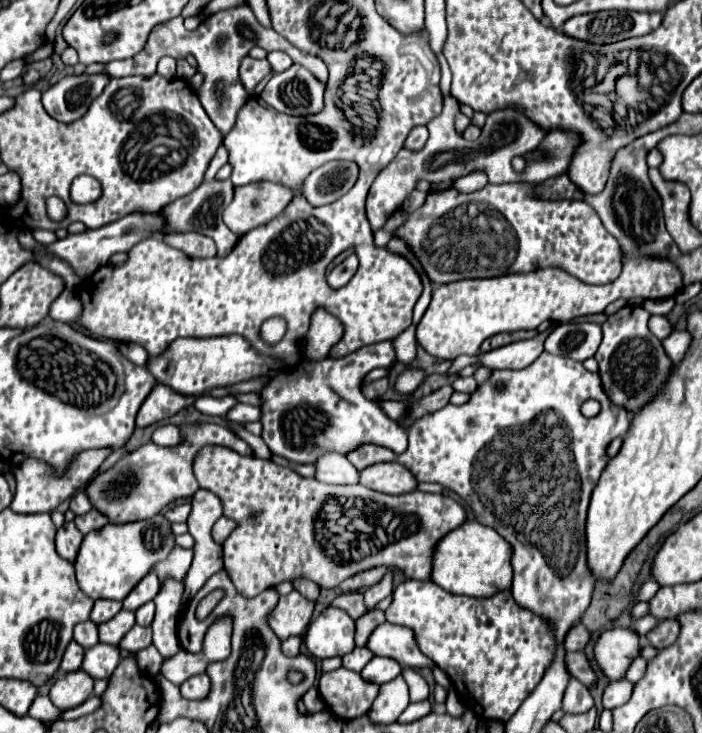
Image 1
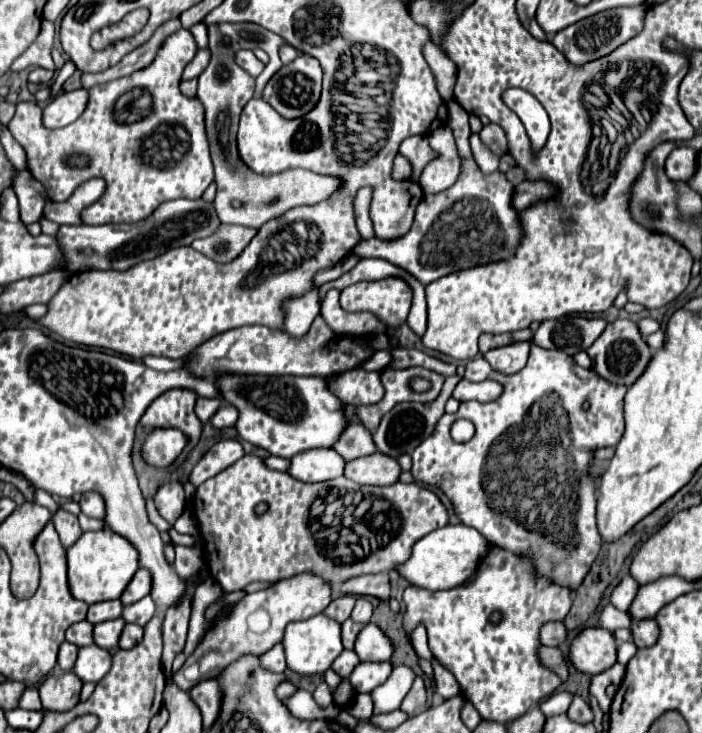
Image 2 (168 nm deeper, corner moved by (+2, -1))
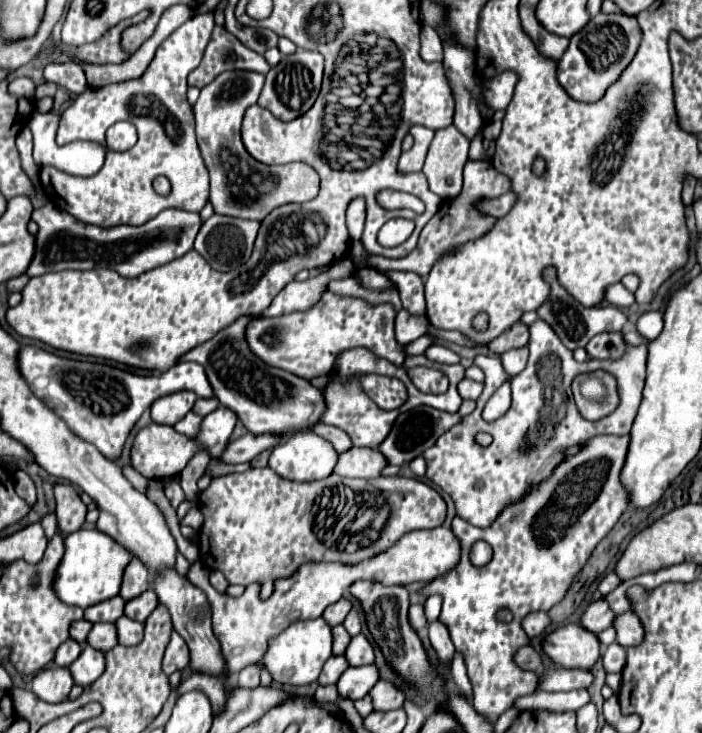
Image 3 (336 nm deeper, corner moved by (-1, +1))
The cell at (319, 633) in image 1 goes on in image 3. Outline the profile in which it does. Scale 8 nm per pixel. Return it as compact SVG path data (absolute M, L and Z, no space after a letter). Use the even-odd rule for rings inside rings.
M321 616L315 620L299 620L299 622L293 622L291 626L287 626L277 638L273 638L269 642L269 650L263 658L263 662L275 682L303 686L303 684L311 684L319 678L321 666L331 658L331 654L333 654L331 626Z

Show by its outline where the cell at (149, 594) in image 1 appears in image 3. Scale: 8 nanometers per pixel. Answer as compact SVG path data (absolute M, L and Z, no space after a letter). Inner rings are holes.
M133 558L129 566L125 568L123 584L121 584L121 598L131 600L143 594L149 588L149 572L145 570L145 564L139 558Z

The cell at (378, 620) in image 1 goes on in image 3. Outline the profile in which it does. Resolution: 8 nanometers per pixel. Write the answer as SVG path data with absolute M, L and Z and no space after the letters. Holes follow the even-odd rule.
M343 624L335 626L333 628L333 654L345 654L349 642L351 642L351 636L345 630L345 626Z

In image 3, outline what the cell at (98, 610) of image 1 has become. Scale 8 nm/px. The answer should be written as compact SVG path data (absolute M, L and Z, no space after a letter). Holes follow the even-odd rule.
M113 596L105 602L89 606L85 610L85 620L93 624L95 622L117 622L123 616L123 606L125 606L125 600L121 596Z

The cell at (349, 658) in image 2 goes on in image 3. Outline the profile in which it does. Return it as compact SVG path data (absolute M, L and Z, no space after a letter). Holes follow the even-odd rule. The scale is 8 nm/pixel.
M331 656L329 662L325 662L323 666L323 672L321 672L321 678L319 678L319 684L337 684L339 676L349 668L349 662L345 656Z

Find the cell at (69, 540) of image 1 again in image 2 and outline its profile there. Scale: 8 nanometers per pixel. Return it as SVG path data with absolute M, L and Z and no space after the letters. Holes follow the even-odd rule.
M58 508L58 512L52 514L52 522L54 522L56 532L60 534L60 542L64 548L72 546L82 534L82 530L78 526L78 518L74 514L66 512L64 508Z

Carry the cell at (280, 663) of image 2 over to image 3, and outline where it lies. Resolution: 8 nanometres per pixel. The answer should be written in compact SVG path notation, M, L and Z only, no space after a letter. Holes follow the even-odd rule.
M259 664L245 666L237 674L237 684L239 686L247 686L247 688L255 688L255 686L259 686L259 674L261 674L261 666Z

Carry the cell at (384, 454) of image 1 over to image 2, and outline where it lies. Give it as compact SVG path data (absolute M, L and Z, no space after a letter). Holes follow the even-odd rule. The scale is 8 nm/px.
M358 422L348 424L332 448L344 460L354 460L356 456L360 458L360 456L368 456L368 454L376 452L372 434L366 432L366 428L362 428L362 424L358 424Z

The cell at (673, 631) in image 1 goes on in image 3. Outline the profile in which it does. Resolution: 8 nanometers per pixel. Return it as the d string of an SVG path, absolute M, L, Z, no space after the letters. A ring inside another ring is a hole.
M633 612L619 614L615 618L615 624L613 626L617 630L617 642L621 646L625 646L625 648L637 646L643 640L643 636L645 636L645 628L641 626L641 620Z

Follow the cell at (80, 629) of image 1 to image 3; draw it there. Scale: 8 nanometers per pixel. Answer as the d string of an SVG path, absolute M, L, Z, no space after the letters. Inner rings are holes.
M77 620L77 622L71 624L69 634L71 634L73 640L77 640L81 646L85 646L85 644L87 644L87 634L89 634L91 626L93 626L93 624L87 622L87 620Z

